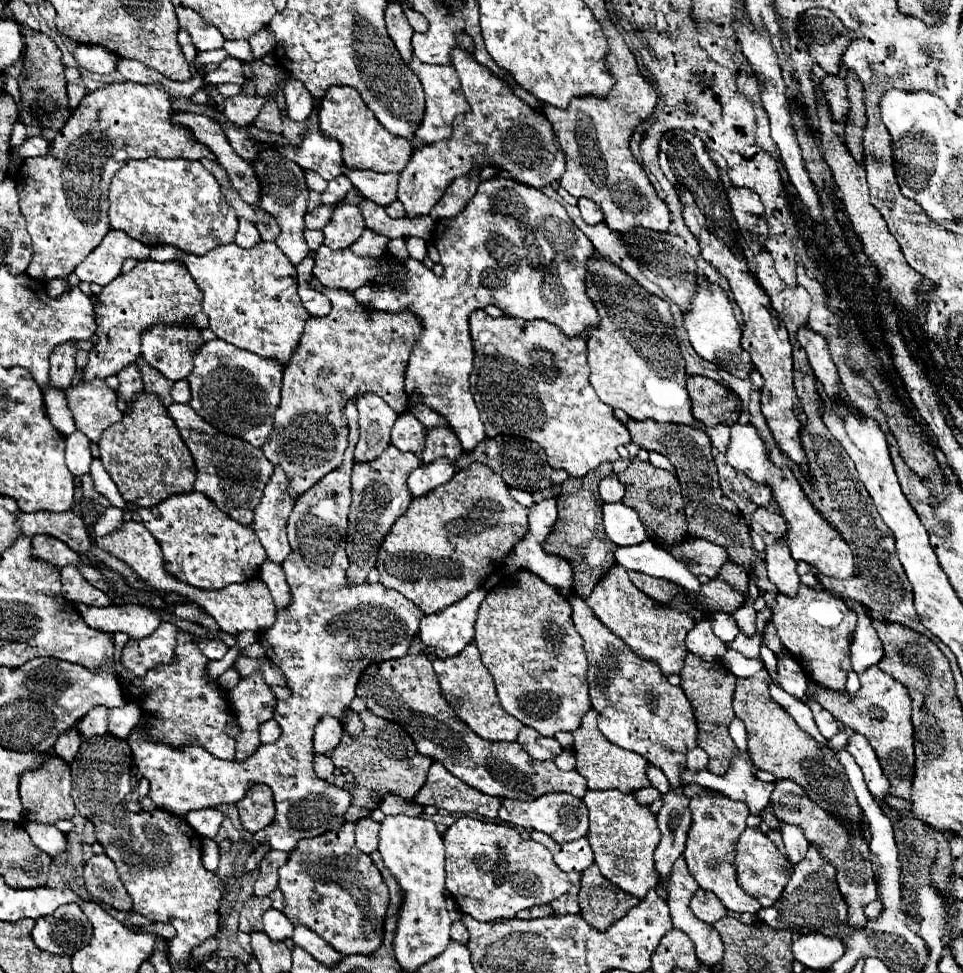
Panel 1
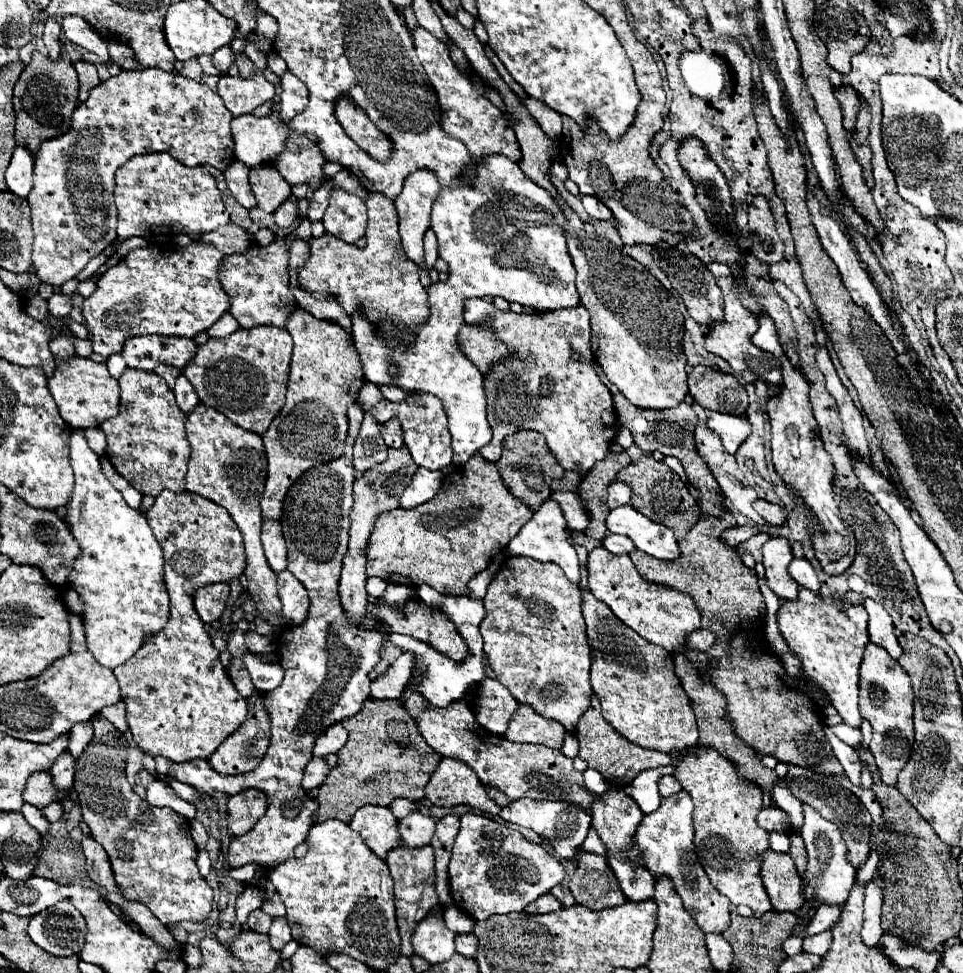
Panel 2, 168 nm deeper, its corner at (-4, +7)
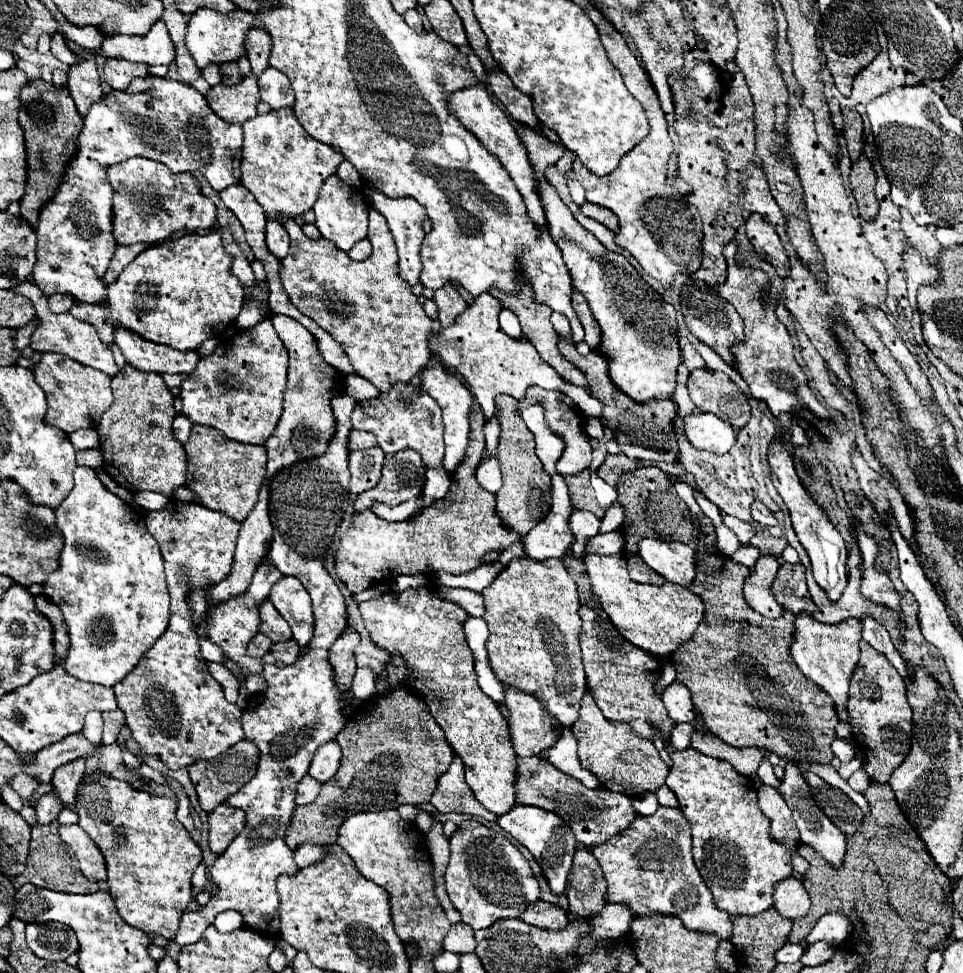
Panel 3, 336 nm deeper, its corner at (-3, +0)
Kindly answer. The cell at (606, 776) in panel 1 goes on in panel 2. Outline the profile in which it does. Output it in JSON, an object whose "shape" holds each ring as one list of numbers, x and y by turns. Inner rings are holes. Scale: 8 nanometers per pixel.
{"shape":[[593,695,591,697,591,707,581,715,577,727,575,727,575,735,579,739,579,757,593,769,597,769,605,781,611,787,627,787,641,771,645,769,655,769,661,765,669,765,671,757,667,753,661,753,657,749,647,749,647,747,639,747,635,743,631,743,629,739,625,739,621,733,617,733,601,715,601,705,599,699]]}

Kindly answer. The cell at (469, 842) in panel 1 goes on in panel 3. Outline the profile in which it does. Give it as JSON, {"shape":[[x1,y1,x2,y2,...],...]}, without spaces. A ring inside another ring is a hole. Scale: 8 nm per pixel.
{"shape":[[466,820,450,838,450,864,446,868,446,890,452,906,460,912,462,922,474,930,488,928,500,918,518,918,532,902,540,900,540,884,522,852,500,832,494,832,478,820]]}

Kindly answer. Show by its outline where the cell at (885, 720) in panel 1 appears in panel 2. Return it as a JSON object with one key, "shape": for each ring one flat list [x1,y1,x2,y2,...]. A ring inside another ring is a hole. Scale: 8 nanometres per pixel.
{"shape":[[867,643,863,661,861,661,861,679,859,679,859,711,873,727,873,739,869,751,875,757,875,763,881,771,883,783,895,785,901,767,909,761,913,749,913,689,911,679,905,669,889,657,889,653,875,645]]}

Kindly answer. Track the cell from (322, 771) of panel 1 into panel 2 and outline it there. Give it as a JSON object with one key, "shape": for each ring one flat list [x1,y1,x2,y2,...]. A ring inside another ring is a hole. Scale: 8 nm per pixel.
{"shape":[[311,759,305,767,305,775,303,775,303,783,301,787,305,791,313,791,317,789,319,785,323,785,325,777,329,773,329,767,327,767,327,761,325,759]]}

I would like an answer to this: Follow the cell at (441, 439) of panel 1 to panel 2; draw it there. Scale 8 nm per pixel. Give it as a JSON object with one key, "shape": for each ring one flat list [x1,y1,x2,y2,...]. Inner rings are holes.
{"shape":[[407,393,407,397,399,403,393,401,379,401,371,409,371,417,377,423,387,423,389,419,399,419,401,429,403,429,403,441,417,465,431,469,431,471,441,471,443,467,449,465,449,459,453,455,451,451,451,439,449,439,449,429,447,429,447,417,443,411,441,401,435,395,429,393]]}

